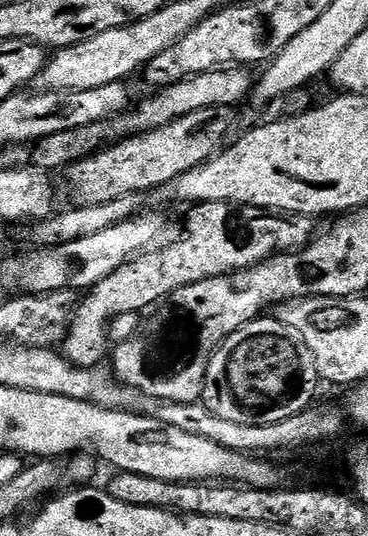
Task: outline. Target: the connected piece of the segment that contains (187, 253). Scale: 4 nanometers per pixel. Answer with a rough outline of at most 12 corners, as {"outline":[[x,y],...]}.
{"outline":[[191,206],[190,235],[81,296],[67,362],[97,368],[108,328],[196,281],[301,249],[305,218]]}

